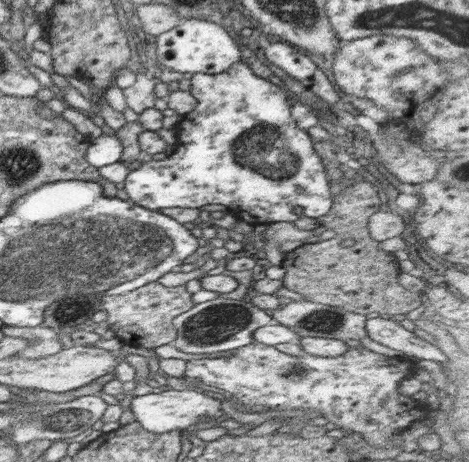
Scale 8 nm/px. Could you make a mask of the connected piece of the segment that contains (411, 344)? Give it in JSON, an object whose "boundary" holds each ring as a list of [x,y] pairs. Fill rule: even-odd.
{"boundary":[[[379,316],[368,319],[365,327],[372,340],[403,352],[405,358],[415,356],[420,360],[439,362],[440,365],[449,361],[439,347],[420,339],[413,331],[407,330],[396,321]]]}

